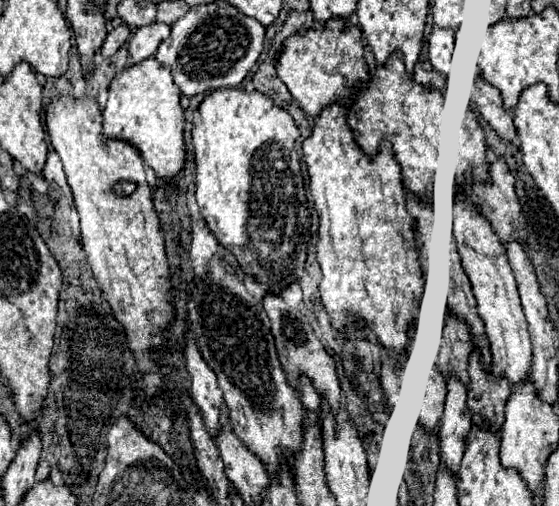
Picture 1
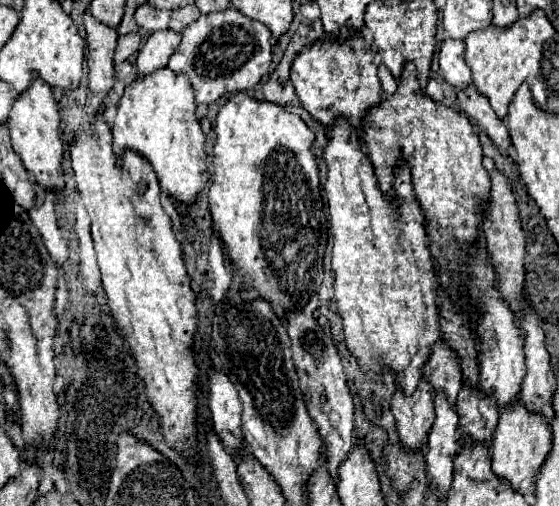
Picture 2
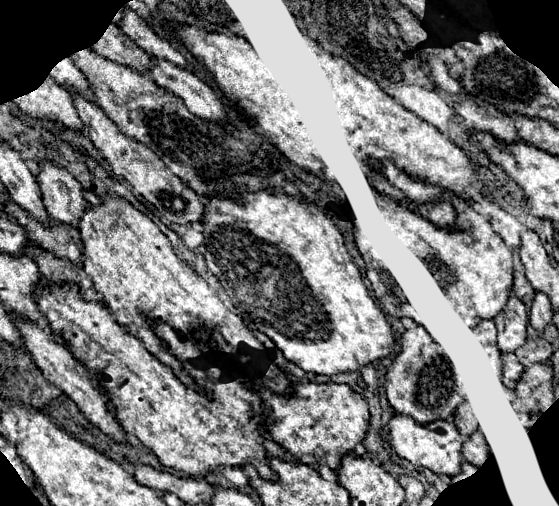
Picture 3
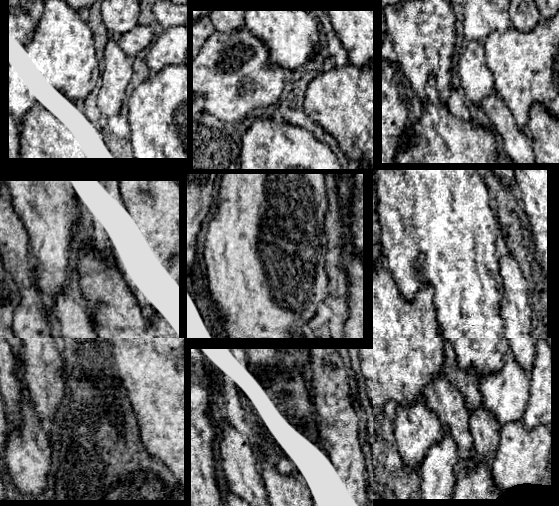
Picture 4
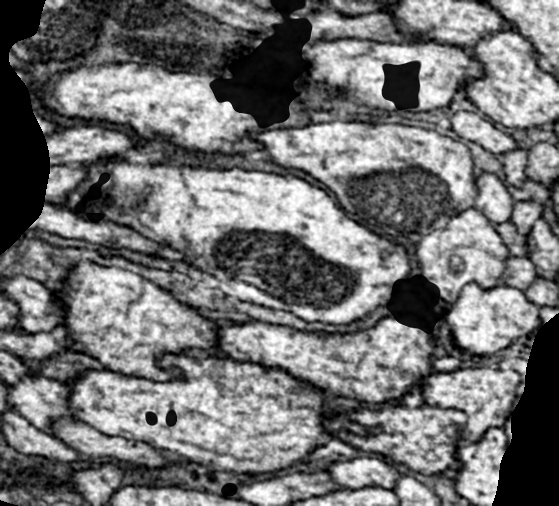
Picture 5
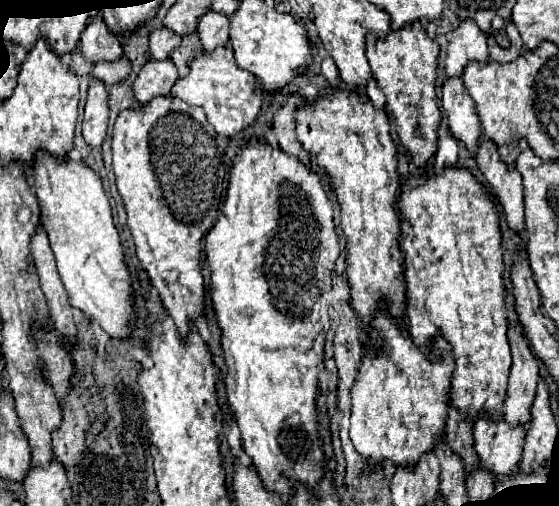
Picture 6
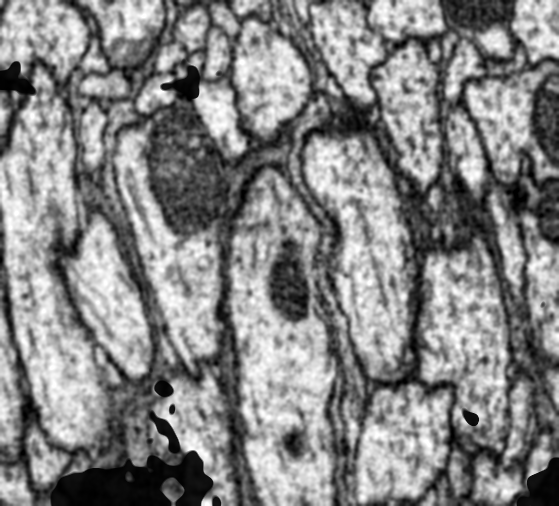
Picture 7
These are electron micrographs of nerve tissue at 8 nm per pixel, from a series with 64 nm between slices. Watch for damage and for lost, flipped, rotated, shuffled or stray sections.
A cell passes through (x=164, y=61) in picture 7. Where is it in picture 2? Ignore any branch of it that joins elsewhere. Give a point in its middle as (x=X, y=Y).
(x=150, y=19)

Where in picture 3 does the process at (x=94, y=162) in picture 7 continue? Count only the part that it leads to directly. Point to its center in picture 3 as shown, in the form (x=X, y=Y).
(x=544, y=277)

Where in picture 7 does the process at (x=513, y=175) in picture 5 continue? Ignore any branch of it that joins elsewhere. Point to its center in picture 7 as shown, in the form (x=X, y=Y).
(x=116, y=86)

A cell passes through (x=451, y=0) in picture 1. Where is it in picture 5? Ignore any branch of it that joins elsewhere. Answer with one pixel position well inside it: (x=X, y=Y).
(x=417, y=505)

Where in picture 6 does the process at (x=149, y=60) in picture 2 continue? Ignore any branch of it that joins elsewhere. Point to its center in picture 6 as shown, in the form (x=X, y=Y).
(x=157, y=79)

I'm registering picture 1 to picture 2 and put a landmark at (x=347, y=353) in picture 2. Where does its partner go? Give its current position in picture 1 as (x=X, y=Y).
(x=334, y=351)

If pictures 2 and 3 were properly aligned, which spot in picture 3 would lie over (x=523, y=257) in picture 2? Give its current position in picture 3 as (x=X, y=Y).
(x=73, y=403)

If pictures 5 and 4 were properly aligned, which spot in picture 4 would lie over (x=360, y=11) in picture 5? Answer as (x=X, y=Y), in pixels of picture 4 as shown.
(x=4, y=283)

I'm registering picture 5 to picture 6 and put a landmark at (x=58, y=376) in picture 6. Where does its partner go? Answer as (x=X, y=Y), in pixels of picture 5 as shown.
(x=241, y=3)

